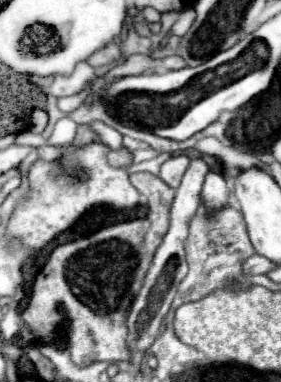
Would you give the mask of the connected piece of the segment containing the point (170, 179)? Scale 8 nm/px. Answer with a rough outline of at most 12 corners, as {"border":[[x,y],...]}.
{"border":[[186,155],[170,157],[160,171],[160,179],[178,187],[190,165]]}

